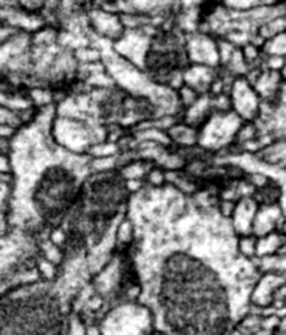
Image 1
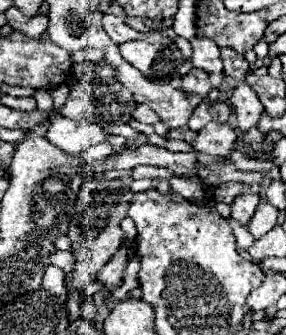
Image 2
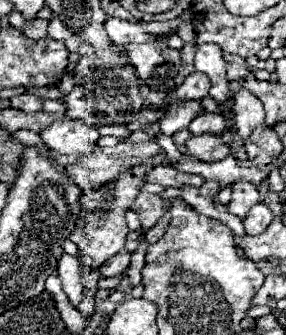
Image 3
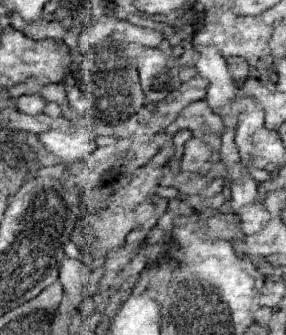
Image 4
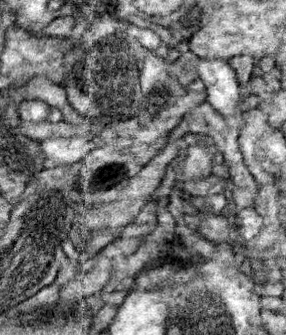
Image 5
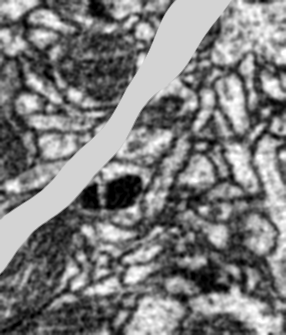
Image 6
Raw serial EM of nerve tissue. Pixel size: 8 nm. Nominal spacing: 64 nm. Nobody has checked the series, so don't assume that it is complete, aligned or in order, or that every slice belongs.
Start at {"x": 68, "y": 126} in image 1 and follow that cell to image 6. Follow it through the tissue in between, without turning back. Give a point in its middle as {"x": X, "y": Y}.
{"x": 54, "y": 147}

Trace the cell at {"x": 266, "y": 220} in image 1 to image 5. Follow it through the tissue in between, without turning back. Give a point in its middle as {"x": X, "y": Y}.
{"x": 248, "y": 222}

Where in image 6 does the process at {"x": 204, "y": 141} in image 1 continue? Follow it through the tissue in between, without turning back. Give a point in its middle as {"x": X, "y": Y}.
{"x": 200, "y": 173}

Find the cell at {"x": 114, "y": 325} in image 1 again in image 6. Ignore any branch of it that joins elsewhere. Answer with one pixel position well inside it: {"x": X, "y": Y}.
{"x": 154, "y": 329}

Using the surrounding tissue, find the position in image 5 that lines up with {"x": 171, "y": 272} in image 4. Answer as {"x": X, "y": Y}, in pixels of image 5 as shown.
{"x": 175, "y": 272}

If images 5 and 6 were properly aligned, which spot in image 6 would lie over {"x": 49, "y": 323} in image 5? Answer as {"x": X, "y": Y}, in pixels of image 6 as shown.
{"x": 62, "y": 332}

